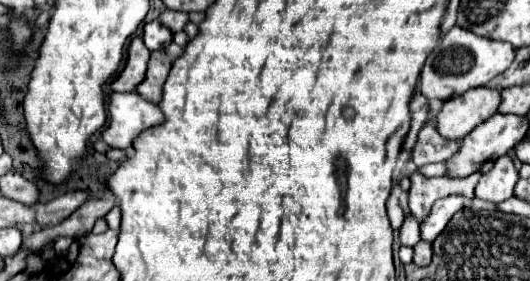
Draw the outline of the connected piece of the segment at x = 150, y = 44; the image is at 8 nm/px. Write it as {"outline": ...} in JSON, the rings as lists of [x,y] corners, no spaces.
{"outline":[[[159,20],[147,22],[143,30],[145,30],[145,32],[143,32],[143,42],[145,42],[145,46],[147,46],[151,52],[163,50],[165,46],[169,46],[171,36],[173,36],[173,32],[167,30]]]}

